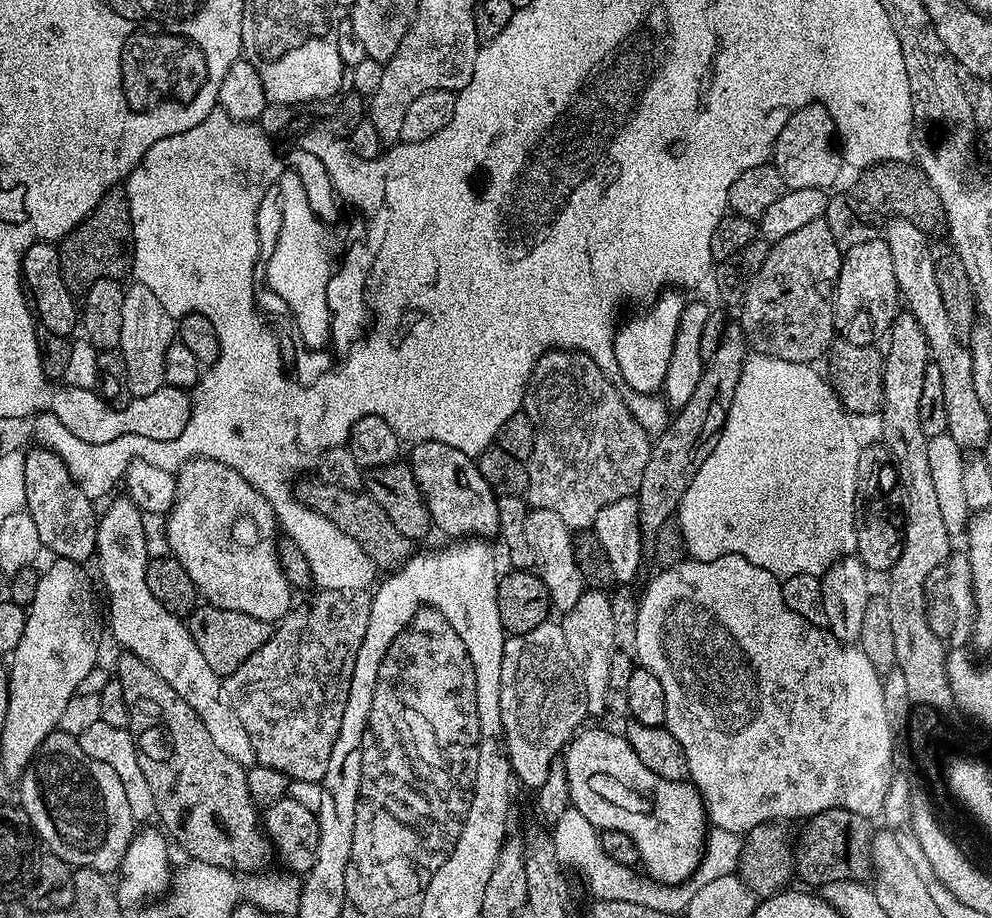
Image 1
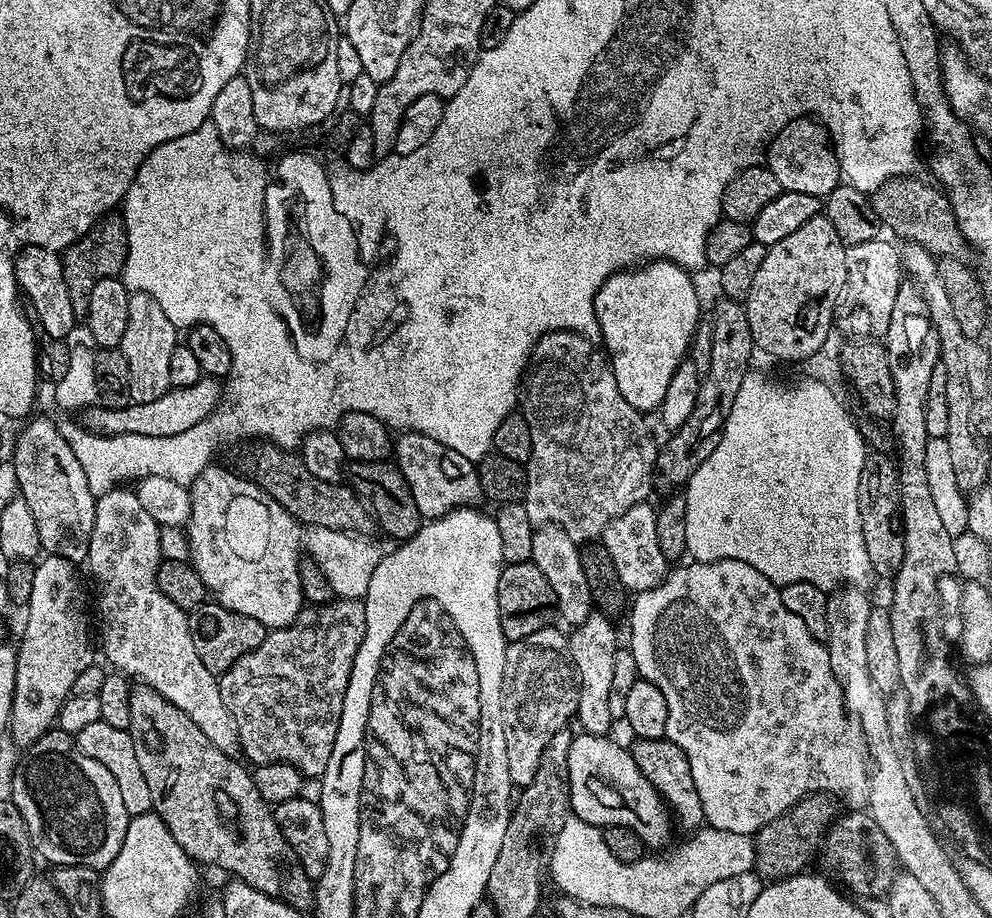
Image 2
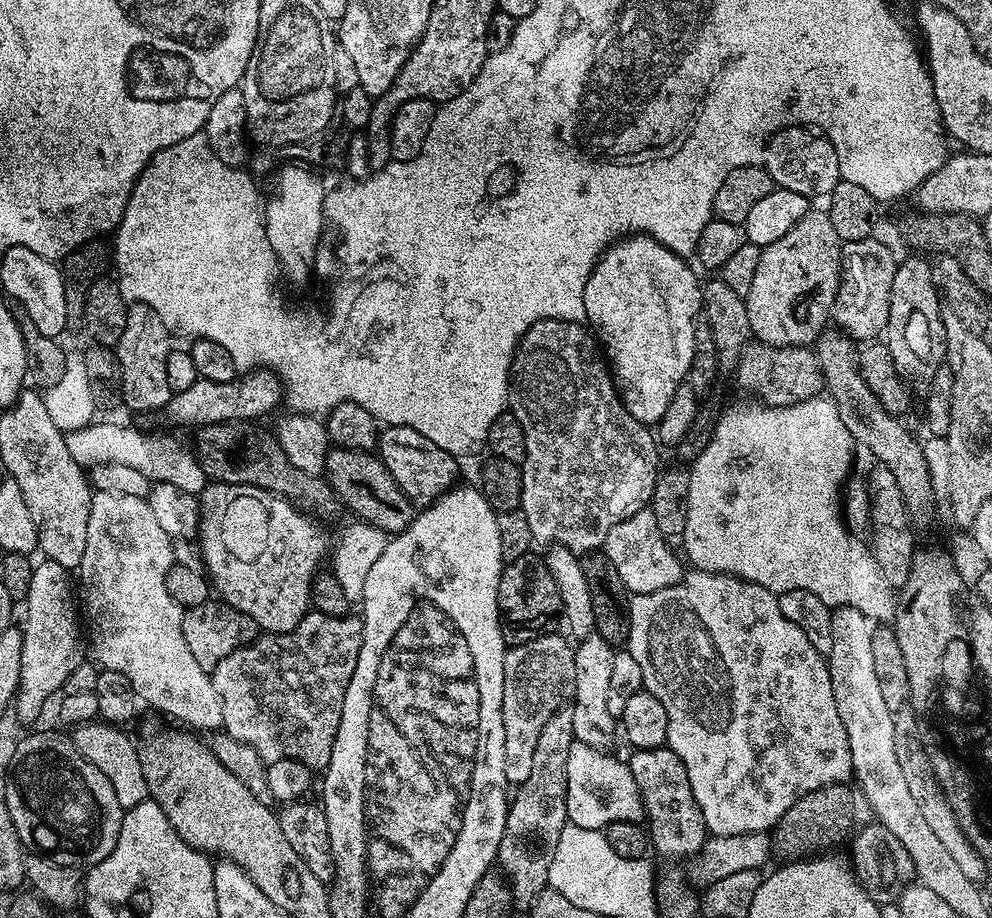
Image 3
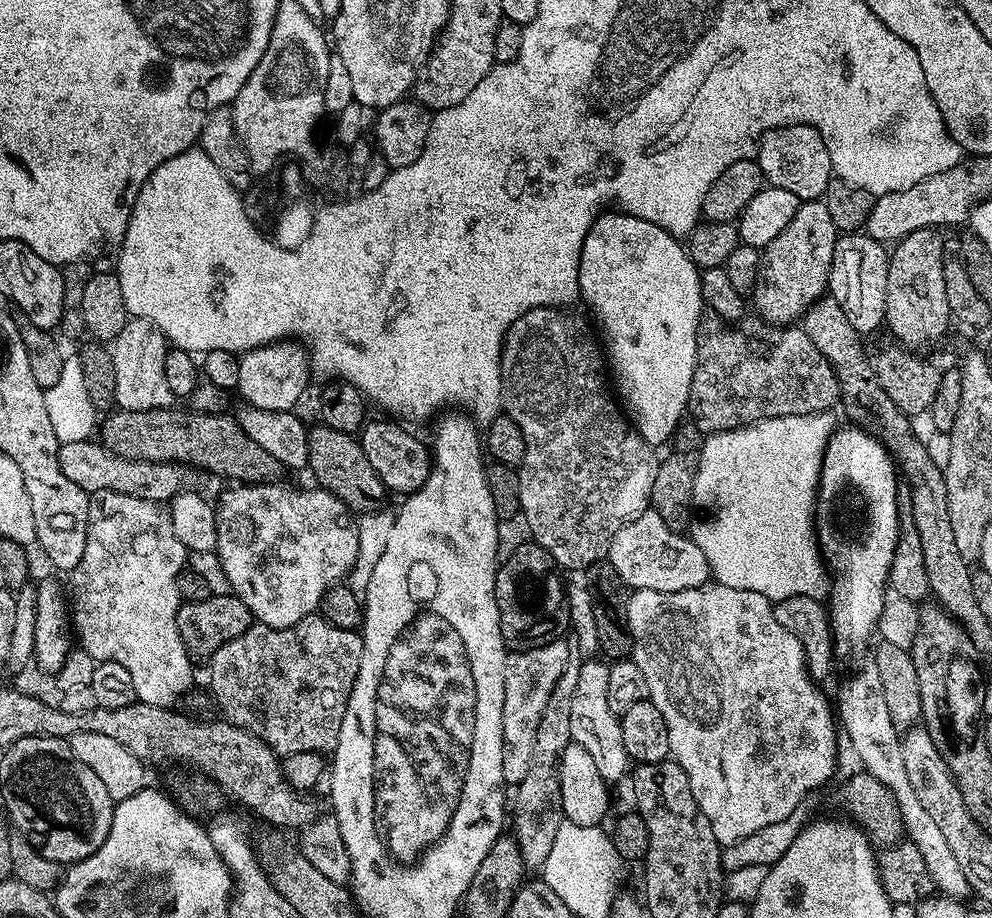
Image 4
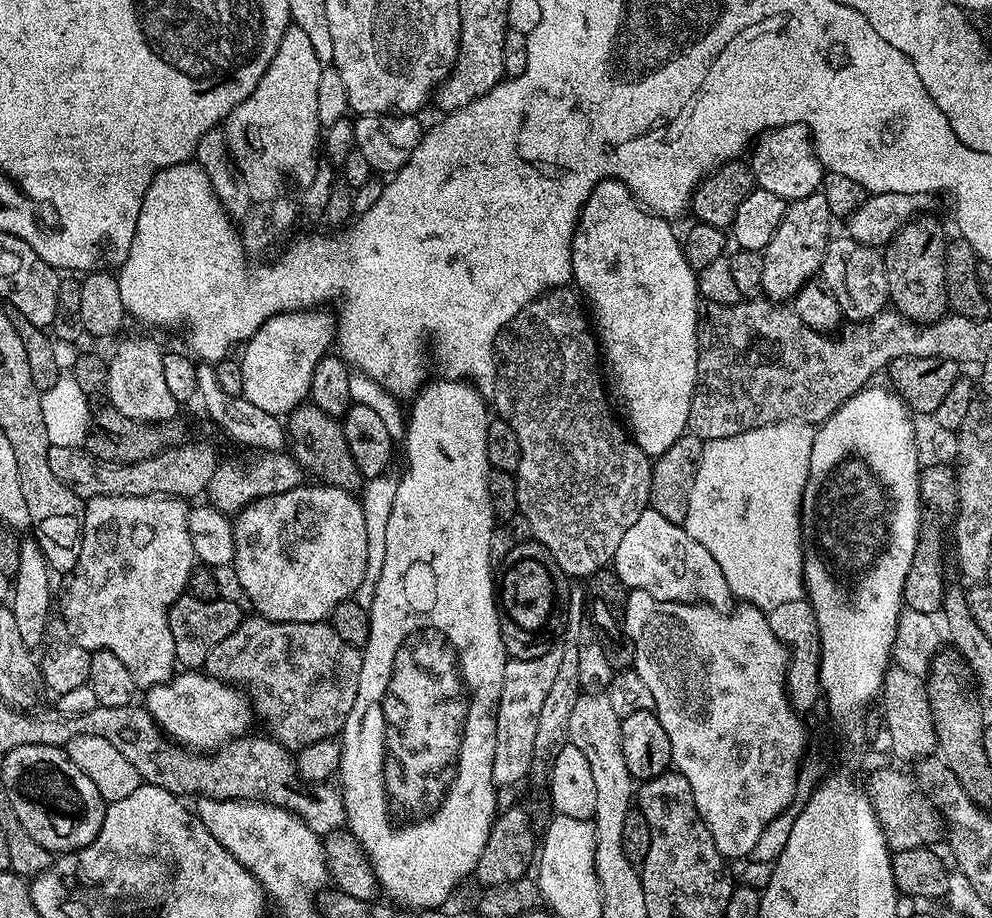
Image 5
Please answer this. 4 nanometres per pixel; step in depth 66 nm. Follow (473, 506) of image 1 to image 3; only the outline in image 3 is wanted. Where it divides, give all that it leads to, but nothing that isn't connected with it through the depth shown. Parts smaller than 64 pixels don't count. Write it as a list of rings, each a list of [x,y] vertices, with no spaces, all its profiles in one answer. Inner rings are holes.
[[[387,425],[378,436],[378,455],[386,470],[394,474],[398,490],[406,494],[413,509],[428,508],[457,483],[456,475],[460,472],[459,466],[456,465],[459,464],[457,457],[442,450],[434,442],[430,442],[426,434],[418,434],[418,430],[410,426]]]

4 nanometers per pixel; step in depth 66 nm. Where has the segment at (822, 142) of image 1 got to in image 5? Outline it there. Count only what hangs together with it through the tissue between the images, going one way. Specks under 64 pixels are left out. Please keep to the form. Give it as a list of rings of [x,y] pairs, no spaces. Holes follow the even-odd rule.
[[[787,124],[781,128],[769,128],[755,141],[751,152],[750,167],[755,187],[770,190],[770,194],[778,194],[778,198],[789,202],[821,191],[826,169],[824,161],[818,158],[808,125]]]

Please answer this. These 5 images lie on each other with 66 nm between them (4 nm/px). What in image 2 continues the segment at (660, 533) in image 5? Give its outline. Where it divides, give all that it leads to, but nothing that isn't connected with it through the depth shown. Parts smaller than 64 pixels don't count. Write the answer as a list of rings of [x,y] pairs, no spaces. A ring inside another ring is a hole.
[[[645,502],[630,506],[622,514],[618,514],[618,518],[608,523],[602,537],[606,554],[610,554],[618,570],[618,578],[622,578],[625,588],[632,594],[658,586],[670,571],[670,562],[658,546],[657,509],[650,505],[651,503]]]

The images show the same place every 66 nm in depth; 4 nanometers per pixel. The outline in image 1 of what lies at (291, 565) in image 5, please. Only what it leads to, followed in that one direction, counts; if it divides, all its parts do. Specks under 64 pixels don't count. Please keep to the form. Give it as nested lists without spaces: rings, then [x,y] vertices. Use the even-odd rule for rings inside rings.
[[[205,456],[180,465],[175,477],[176,501],[166,513],[169,550],[182,570],[190,574],[190,582],[194,582],[197,593],[207,603],[222,610],[238,610],[269,622],[283,620],[293,607],[294,589],[280,564],[278,523],[270,502],[266,502],[266,498],[262,498],[262,494],[238,474],[238,470],[230,470],[230,466]]]

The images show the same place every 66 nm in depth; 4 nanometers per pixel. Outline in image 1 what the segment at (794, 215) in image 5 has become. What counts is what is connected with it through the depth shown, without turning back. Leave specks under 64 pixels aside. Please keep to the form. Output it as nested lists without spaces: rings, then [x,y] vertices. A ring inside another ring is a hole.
[[[822,218],[806,222],[806,226],[786,234],[786,238],[775,241],[766,254],[766,262],[754,274],[750,286],[744,295],[742,311],[738,323],[744,330],[744,337],[759,355],[782,358],[790,362],[807,364],[827,353],[828,345],[834,339],[834,321],[832,318],[832,301],[836,295],[838,274],[842,270],[844,257],[838,242],[834,242],[834,233]]]

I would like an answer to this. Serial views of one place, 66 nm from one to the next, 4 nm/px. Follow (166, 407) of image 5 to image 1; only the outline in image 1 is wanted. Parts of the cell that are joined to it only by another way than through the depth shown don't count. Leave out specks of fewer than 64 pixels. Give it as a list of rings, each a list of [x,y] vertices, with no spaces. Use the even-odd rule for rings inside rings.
[[[139,282],[129,283],[124,290],[122,302],[122,338],[118,351],[126,358],[128,385],[133,397],[154,394],[154,390],[165,387],[166,350],[178,336],[178,324],[154,298],[154,290],[146,290]]]

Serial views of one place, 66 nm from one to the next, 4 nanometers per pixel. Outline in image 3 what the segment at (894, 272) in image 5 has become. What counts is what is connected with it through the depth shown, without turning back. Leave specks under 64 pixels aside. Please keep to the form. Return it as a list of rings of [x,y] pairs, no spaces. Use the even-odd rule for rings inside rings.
[[[912,254],[909,260],[901,259],[897,263],[894,286],[890,290],[890,318],[888,319],[886,333],[890,358],[905,384],[916,394],[927,393],[934,374],[946,360],[946,326],[942,322],[942,297],[940,289],[936,286],[936,274],[933,265],[927,264],[923,259],[927,260],[923,255]]]

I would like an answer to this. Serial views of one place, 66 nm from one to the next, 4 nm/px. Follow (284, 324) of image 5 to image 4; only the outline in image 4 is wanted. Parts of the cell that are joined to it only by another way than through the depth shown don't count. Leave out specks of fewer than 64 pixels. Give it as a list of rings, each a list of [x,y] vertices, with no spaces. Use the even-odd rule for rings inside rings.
[[[277,342],[262,348],[251,348],[239,357],[240,381],[235,391],[249,408],[291,412],[304,396],[304,387],[310,377],[308,353],[299,343]]]

